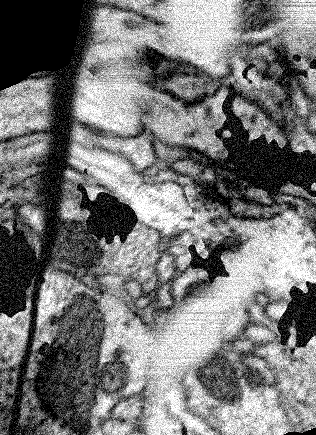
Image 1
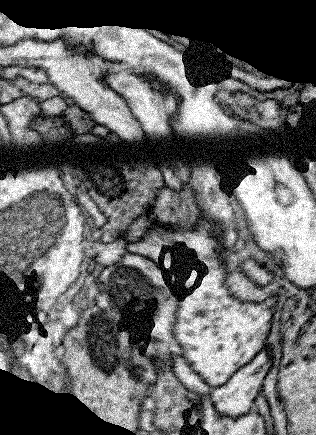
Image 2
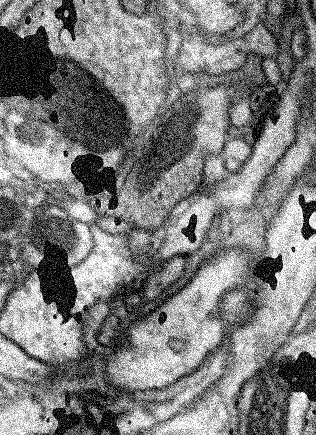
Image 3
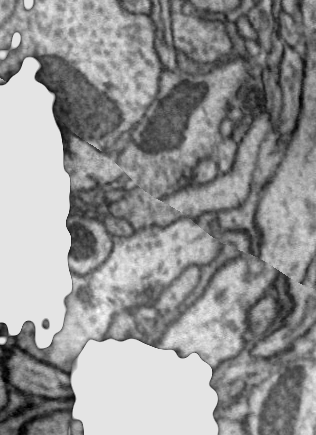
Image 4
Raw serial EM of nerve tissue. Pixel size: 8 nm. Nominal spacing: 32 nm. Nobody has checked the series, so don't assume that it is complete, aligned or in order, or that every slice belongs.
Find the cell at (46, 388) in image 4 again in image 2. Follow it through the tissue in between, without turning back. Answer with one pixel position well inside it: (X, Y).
(240, 391)

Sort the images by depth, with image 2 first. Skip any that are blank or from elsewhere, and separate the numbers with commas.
2, 3, 1, 4

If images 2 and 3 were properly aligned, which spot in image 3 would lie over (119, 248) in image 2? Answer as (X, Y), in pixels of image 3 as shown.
(86, 217)

